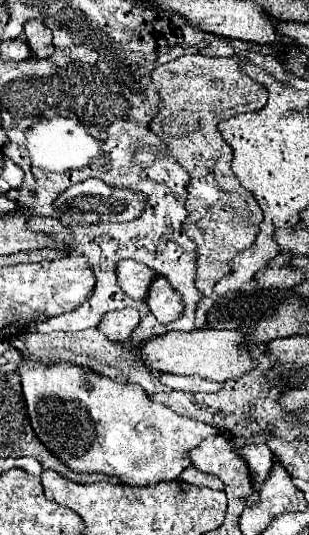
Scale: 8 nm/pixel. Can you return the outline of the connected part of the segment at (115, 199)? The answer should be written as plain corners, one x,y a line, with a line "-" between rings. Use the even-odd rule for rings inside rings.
85,179
73,187
69,187
65,193
61,193
55,201
55,207
61,211
59,221
65,227
71,225
93,225
93,223
113,223
113,221
133,221
135,217
141,217
143,209
147,205
147,195
127,189
127,187
111,187
101,179

